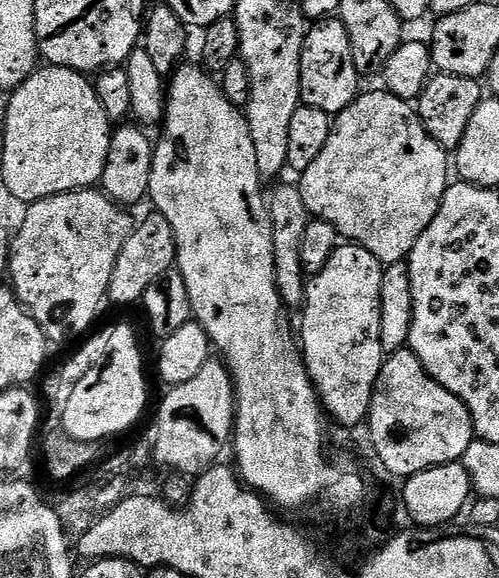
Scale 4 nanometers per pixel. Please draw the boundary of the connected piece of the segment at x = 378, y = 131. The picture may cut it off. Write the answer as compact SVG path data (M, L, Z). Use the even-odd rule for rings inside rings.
M384 88L376 89L370 94L358 93L357 99L333 118L333 131L327 136L327 144L315 156L315 164L300 175L299 189L303 204L314 219L331 224L342 239L367 248L385 266L393 266L408 259L419 236L423 236L427 224L435 218L441 197L451 185L451 158L425 131L410 103L391 96Z

